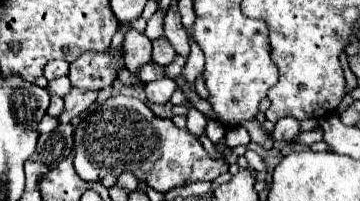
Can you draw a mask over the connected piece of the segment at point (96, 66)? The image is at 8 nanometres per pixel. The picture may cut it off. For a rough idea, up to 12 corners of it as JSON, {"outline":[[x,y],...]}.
{"outline":[[86,51],[70,63],[80,89],[110,87],[126,67],[118,53]]}

